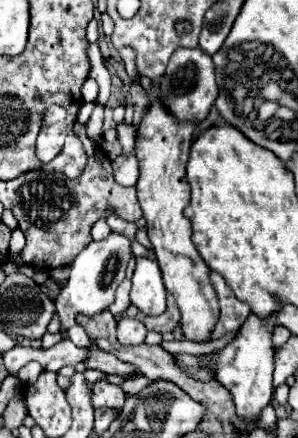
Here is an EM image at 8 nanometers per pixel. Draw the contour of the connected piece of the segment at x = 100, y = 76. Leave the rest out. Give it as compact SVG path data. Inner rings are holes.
M92 43L90 45L90 61L92 61L92 71L90 71L90 77L94 77L100 85L100 93L98 93L98 99L94 101L94 105L100 105L104 107L108 103L108 97L110 97L110 73L102 61L102 55L100 55L100 49L98 49L98 43Z

